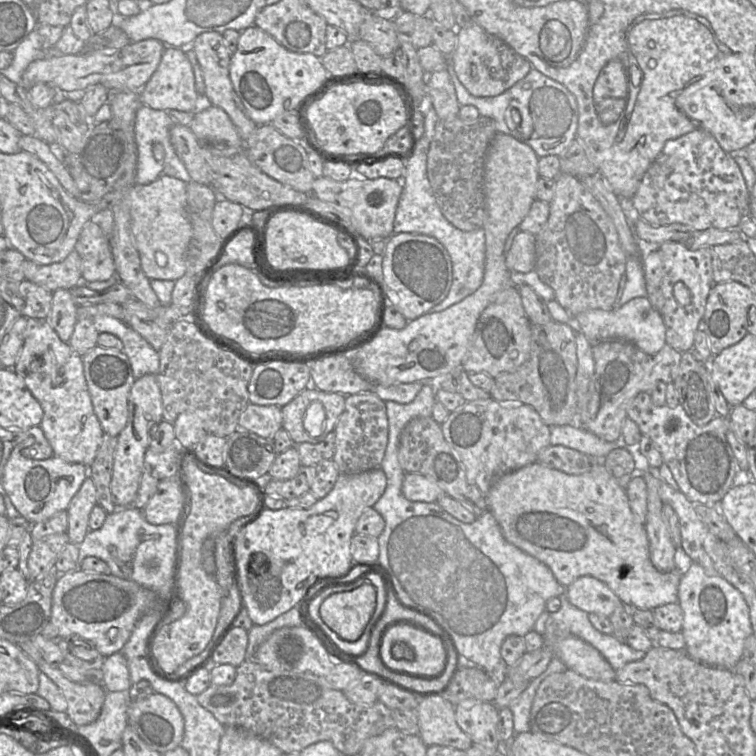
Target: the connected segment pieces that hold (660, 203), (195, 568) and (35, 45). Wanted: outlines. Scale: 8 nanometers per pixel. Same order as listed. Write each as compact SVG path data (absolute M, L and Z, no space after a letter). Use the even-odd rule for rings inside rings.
M696 129L665 143L629 202L636 216L654 227L683 224L705 231L711 228L737 229L740 220L749 215L749 199L750 192L733 157L720 147L710 133Z
M188 455L183 465L189 501L181 533L178 597L152 645L152 652L160 667L172 673L205 662L220 633L236 620L240 602L233 582L228 549L235 532L231 524L241 517L253 517L260 506L260 497L255 489L212 473L193 455ZM210 642L206 656L197 663L191 663L190 659L203 652Z
M32 31L13 51L13 59L11 64L2 69L1 73L8 78L10 81L20 84L22 79L22 74L25 71L25 69L28 67L28 65L39 59L43 59L47 57L51 53L50 48L54 47L47 47L41 37L41 35L36 31Z

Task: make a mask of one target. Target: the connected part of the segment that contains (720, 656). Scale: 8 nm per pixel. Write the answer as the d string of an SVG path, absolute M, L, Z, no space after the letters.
M693 563L689 570L681 575L678 586L678 604L683 610L683 624L680 632L685 639L686 654L704 665L733 670L743 657L746 639L752 635L749 607L743 595L722 577L709 576L700 565Z

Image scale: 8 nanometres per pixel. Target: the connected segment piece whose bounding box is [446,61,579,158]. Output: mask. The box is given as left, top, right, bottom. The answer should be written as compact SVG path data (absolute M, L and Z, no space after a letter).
M449 61L446 70L449 72L461 106L475 106L480 115L495 121L497 133L509 134L524 142L539 158L563 155L577 138L579 109L575 96L564 85L545 76L537 69L532 68L522 80L494 97L476 97L470 94L459 81Z

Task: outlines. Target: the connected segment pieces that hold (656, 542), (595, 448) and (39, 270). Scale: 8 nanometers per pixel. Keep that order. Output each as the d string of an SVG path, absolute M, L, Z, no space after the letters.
M648 471L644 473L647 485L647 512L643 522L648 543L650 560L660 572L671 572L676 569L675 552L671 537L663 519L663 502L656 491L656 479Z
M571 424L551 427L550 442L551 445L565 446L594 458L604 458L610 451L627 446L621 437L616 441L605 441L585 428Z
M74 249L64 260L53 264L42 265L26 259L23 273L26 280L50 292L57 289L72 290L82 281L81 258Z

